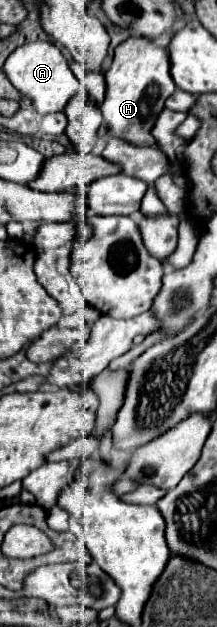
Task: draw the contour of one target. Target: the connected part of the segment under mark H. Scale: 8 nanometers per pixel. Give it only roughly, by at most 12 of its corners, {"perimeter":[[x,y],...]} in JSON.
{"perimeter":[[130,35],[114,49],[102,115],[110,133],[152,143],[176,91],[164,47]]}

